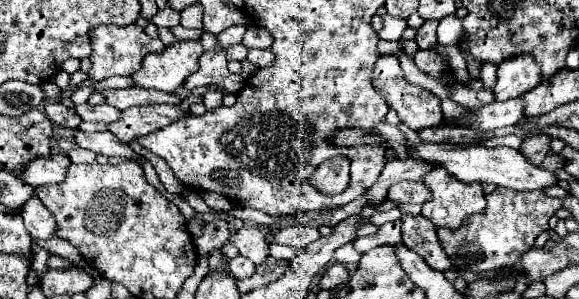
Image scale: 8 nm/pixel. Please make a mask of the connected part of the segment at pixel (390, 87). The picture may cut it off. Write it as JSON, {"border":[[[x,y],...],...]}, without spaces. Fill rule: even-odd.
{"border":[[[395,55],[379,57],[375,71],[373,71],[373,83],[375,83],[375,91],[379,91],[379,95],[383,95],[383,99],[387,99],[387,105],[391,109],[395,109],[399,119],[403,123],[407,123],[413,131],[419,131],[419,129],[425,129],[425,127],[437,127],[443,121],[443,113],[441,113],[441,107],[439,107],[441,101],[431,91],[421,89],[421,87],[405,81],[403,71],[401,71]]]}

